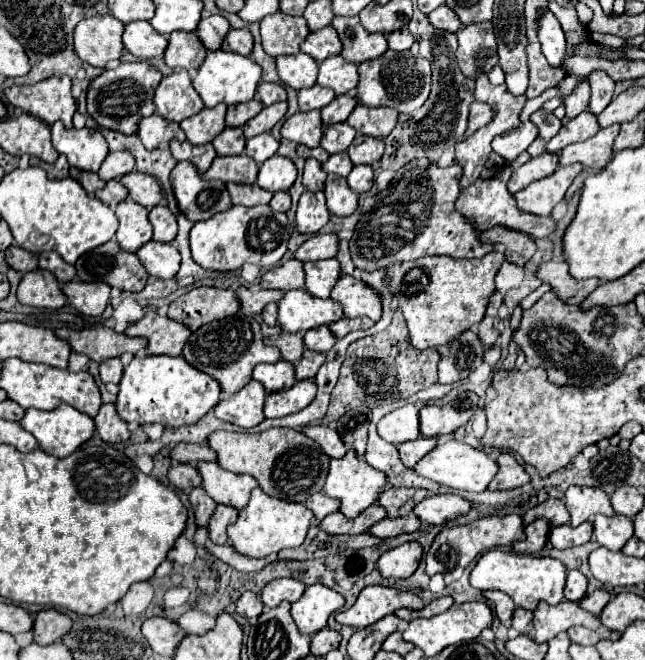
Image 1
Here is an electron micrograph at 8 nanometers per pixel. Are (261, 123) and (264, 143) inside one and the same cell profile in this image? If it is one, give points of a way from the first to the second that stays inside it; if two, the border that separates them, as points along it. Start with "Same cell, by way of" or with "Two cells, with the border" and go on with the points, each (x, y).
Two cells, with the border (246, 139), (254, 138), (259, 134), (271, 133)

